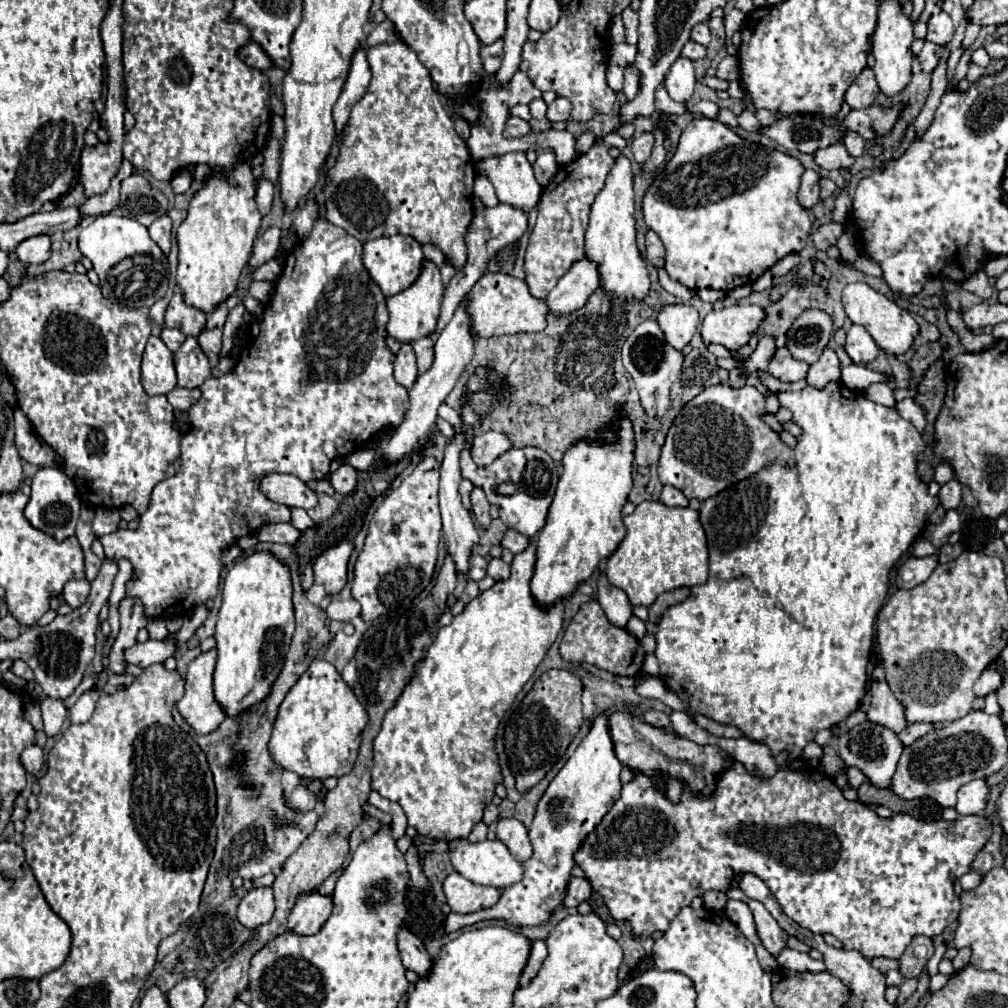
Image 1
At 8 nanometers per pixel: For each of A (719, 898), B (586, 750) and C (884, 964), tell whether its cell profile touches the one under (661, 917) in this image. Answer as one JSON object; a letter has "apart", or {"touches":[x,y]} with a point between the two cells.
{"A":{"touches":[714,889]},"B":{"touches":[597,824]},"C":{"touches":[885,957]}}

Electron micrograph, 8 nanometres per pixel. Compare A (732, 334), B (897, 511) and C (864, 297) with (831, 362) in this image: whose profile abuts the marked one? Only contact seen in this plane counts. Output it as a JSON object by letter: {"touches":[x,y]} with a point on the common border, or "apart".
{"A":"apart","B":{"touches":[824,387]},"C":"apart"}

